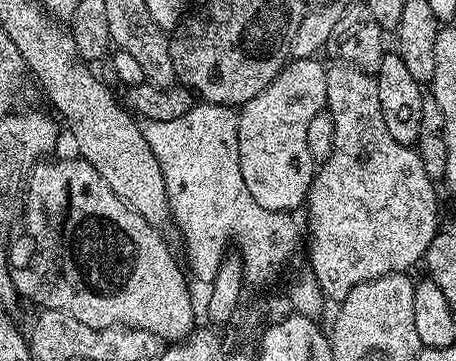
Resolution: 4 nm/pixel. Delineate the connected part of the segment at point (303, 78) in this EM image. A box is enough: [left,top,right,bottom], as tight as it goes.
[238,58,328,213]

